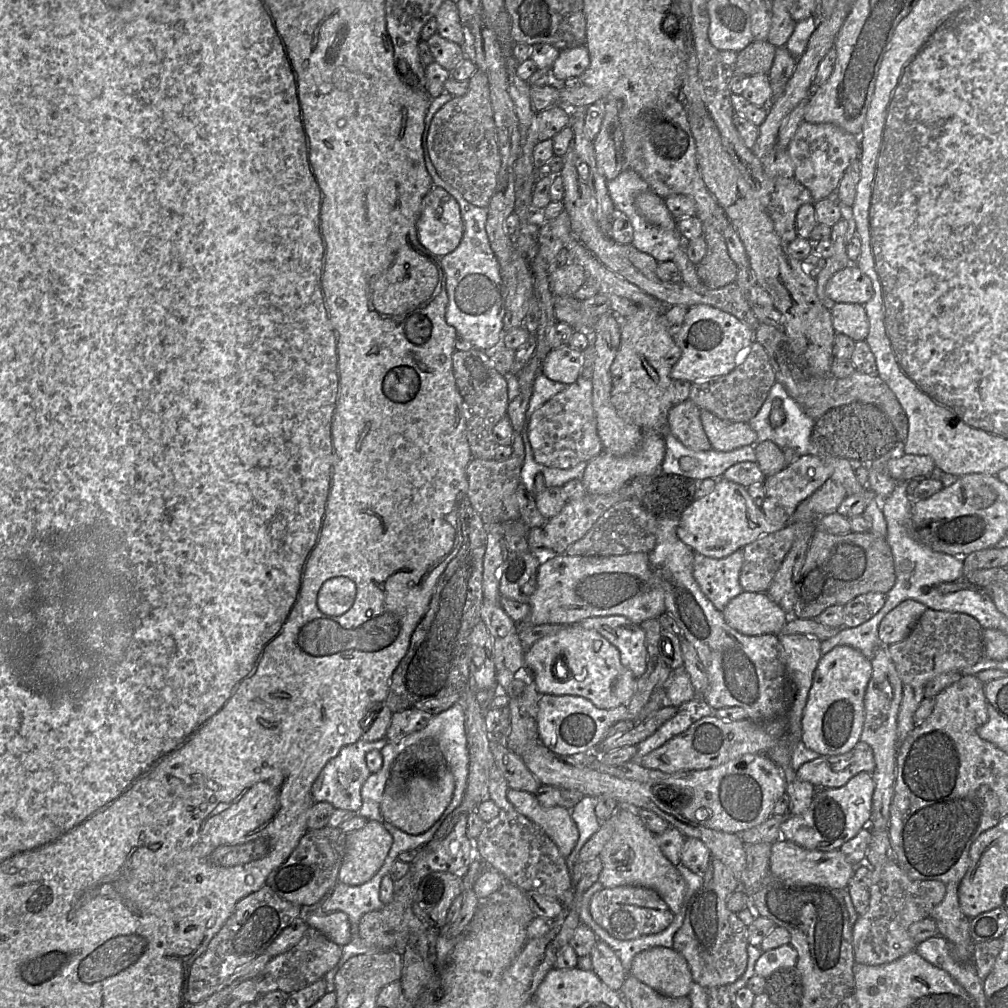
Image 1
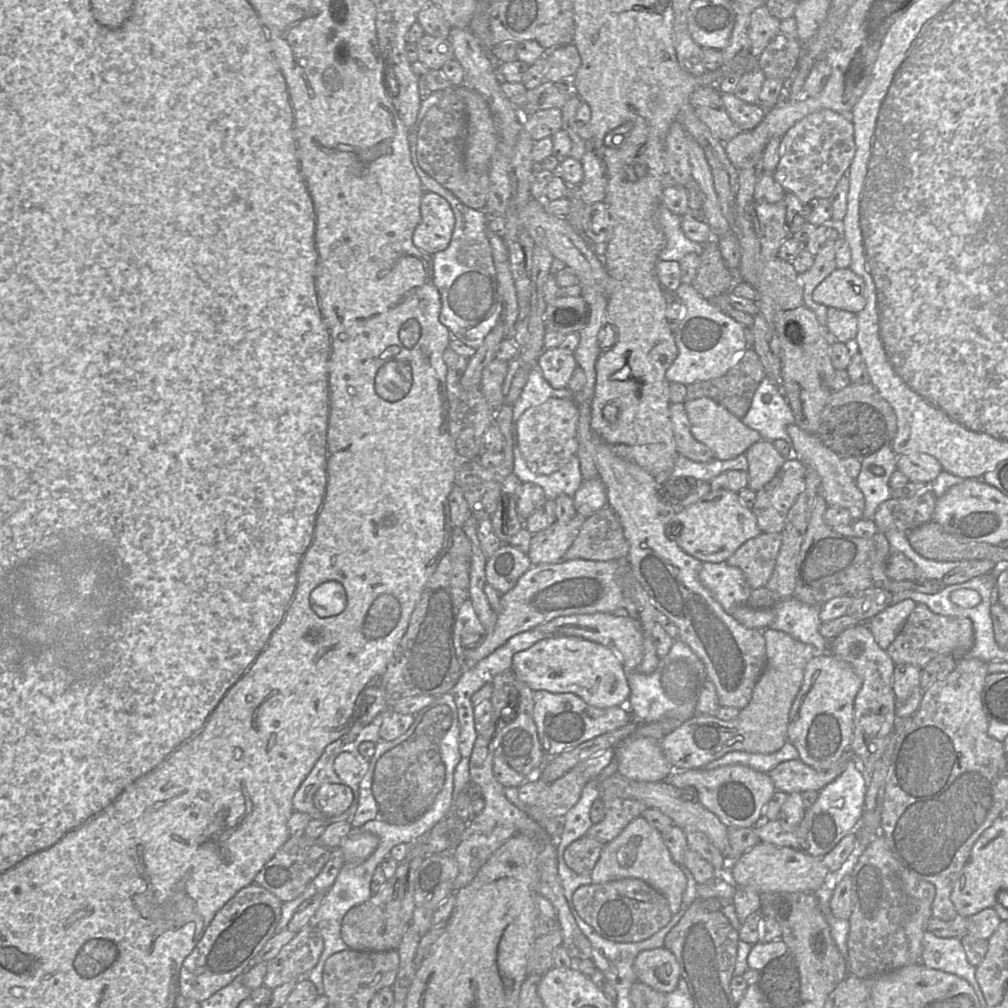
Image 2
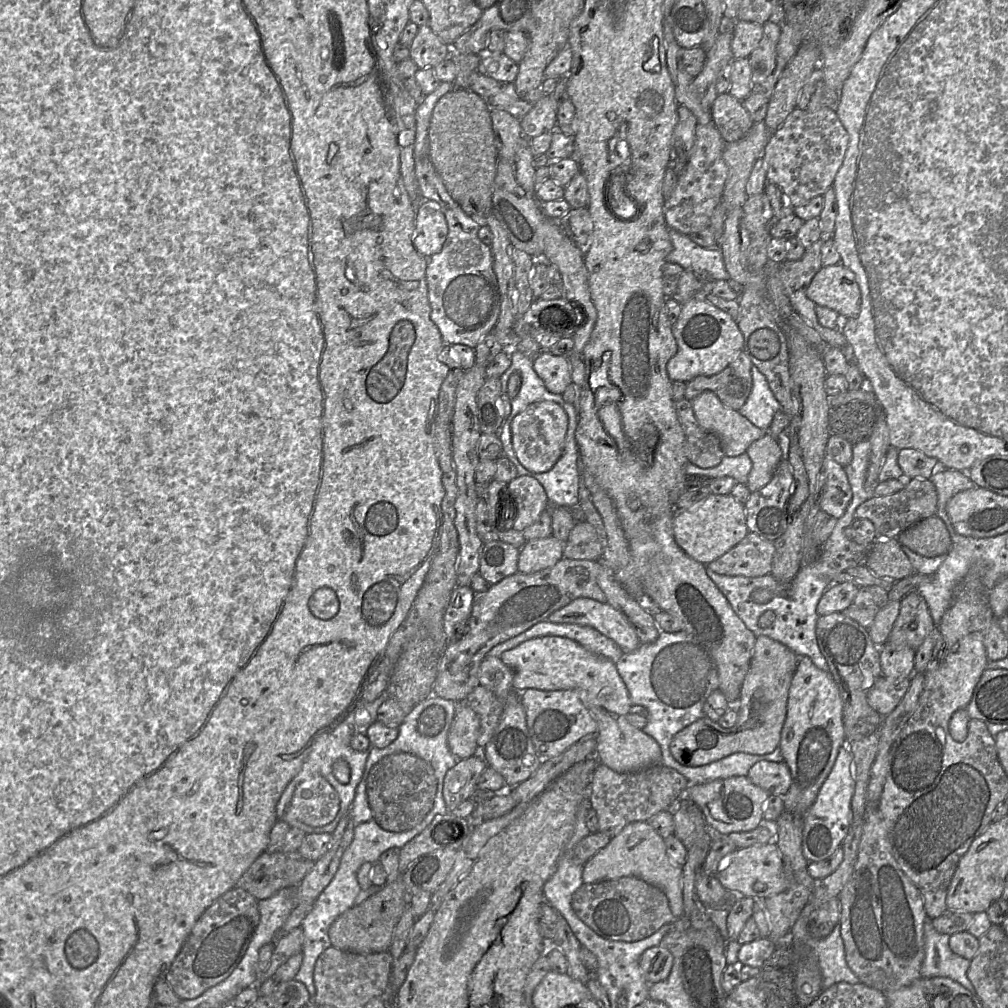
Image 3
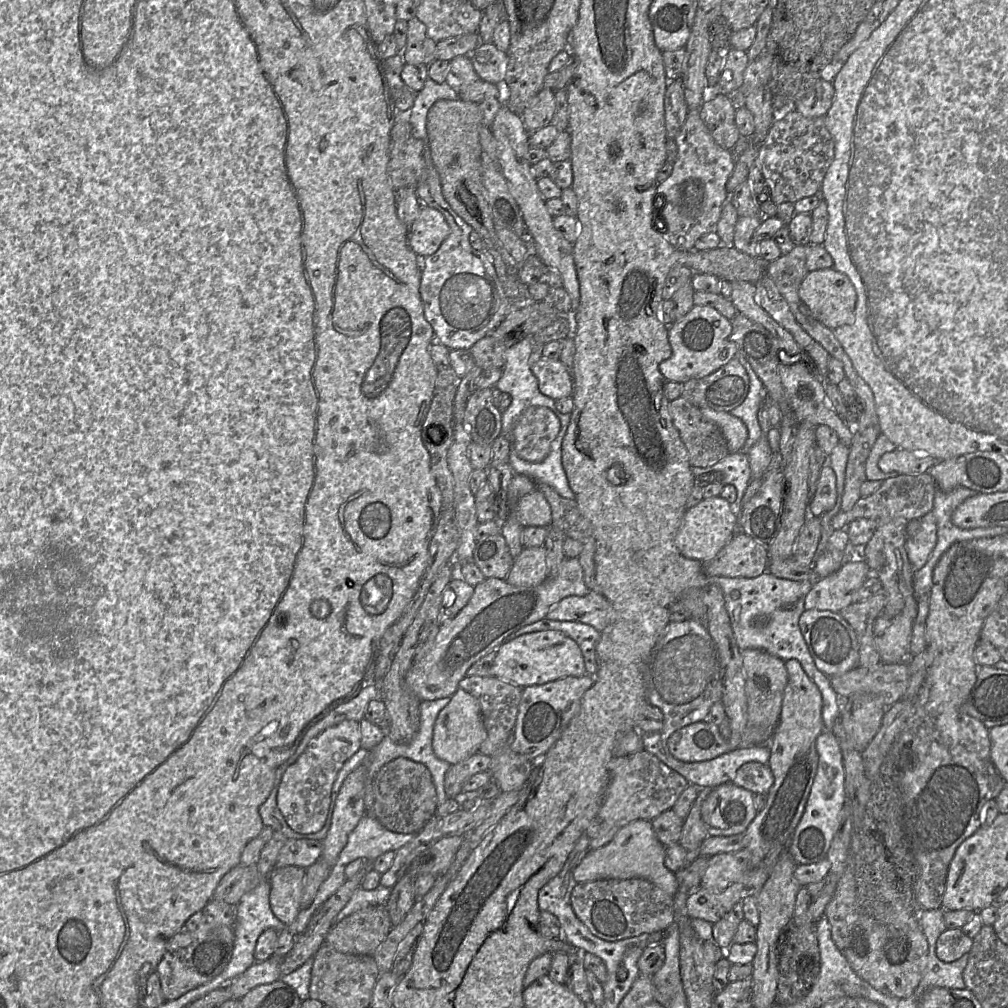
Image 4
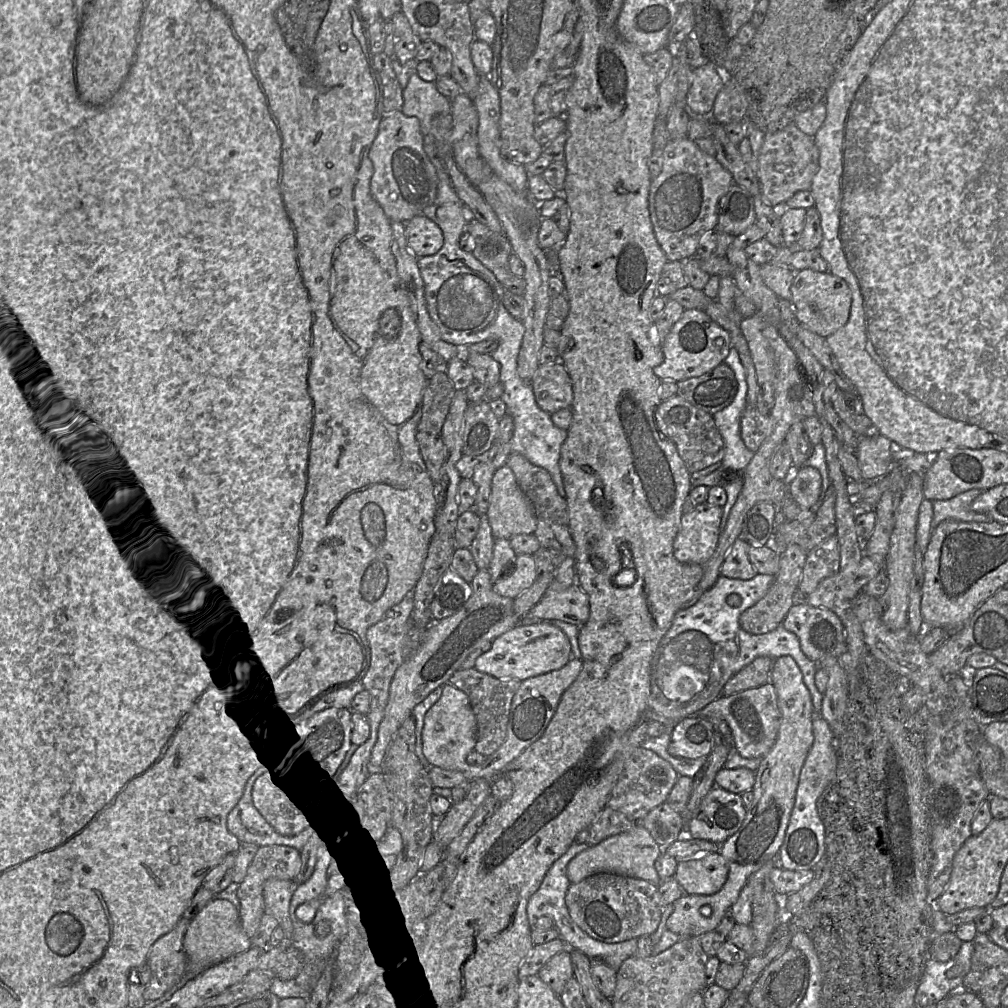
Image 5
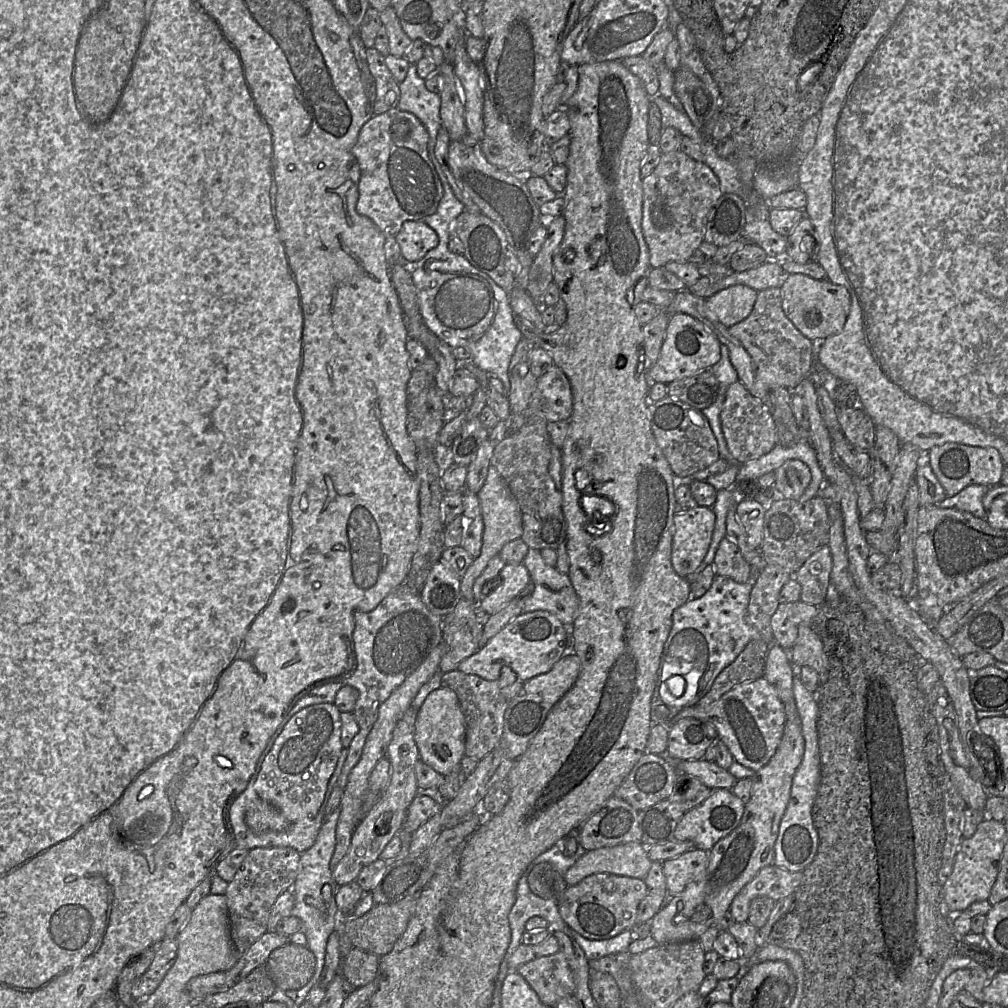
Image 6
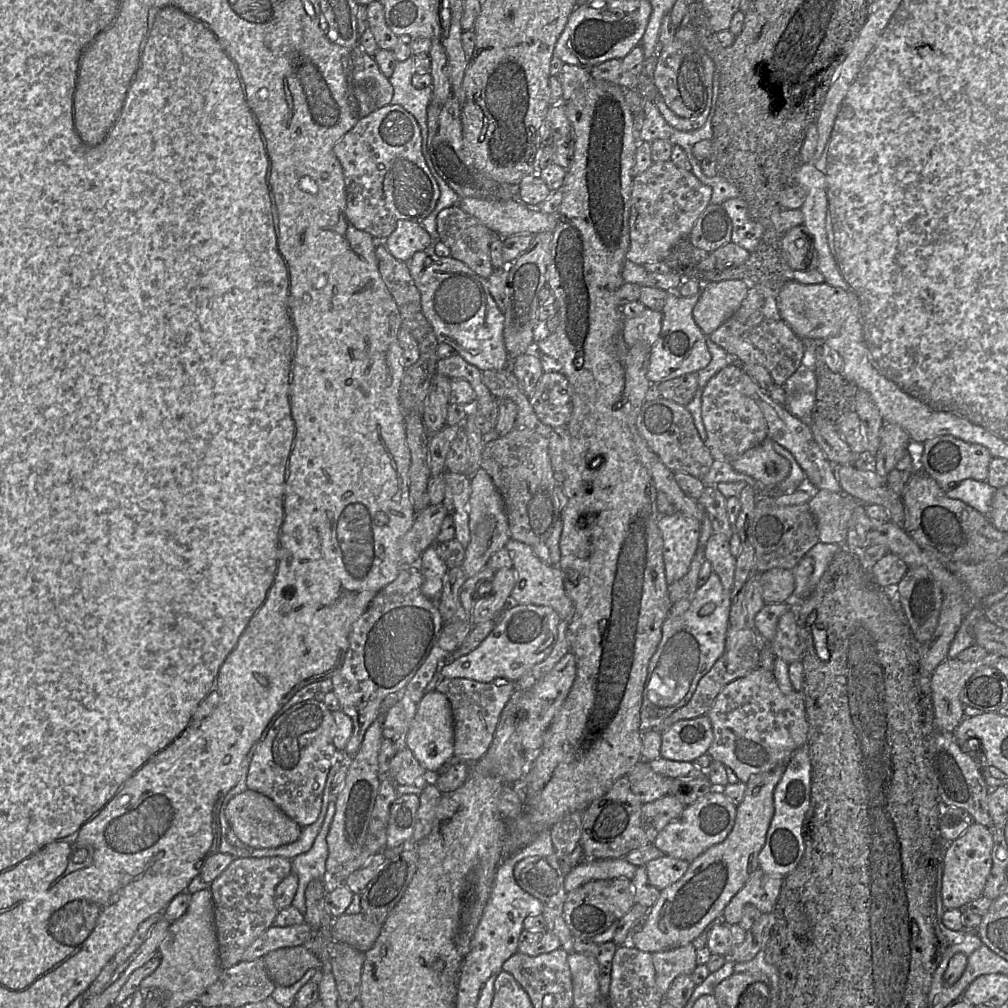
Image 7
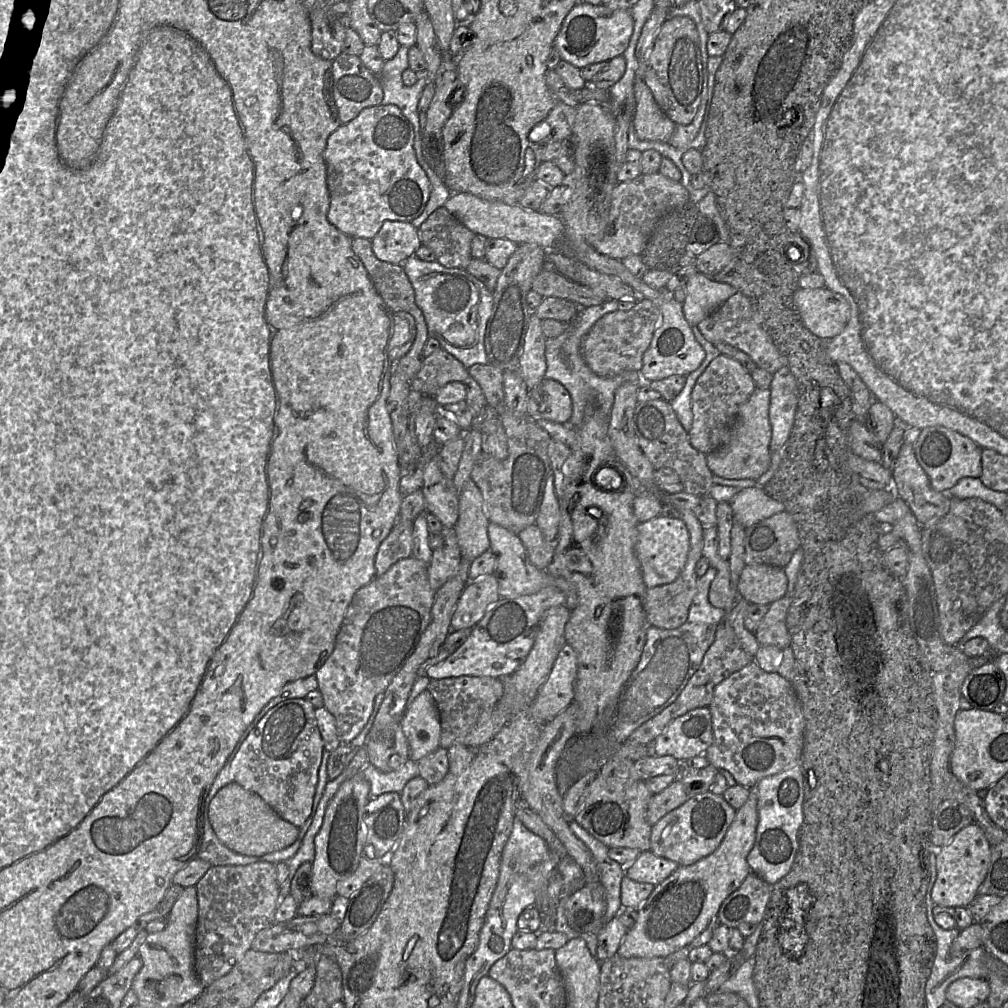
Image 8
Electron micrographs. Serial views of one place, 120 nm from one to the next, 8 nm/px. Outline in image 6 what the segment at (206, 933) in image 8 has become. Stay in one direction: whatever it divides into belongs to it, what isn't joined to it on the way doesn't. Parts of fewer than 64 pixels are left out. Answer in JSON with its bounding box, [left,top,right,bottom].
[225,847,301,954]

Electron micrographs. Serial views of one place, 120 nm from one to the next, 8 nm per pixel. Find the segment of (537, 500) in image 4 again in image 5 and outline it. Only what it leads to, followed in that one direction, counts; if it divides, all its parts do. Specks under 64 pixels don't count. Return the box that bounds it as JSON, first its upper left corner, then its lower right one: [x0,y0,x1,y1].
[485,466,537,540]

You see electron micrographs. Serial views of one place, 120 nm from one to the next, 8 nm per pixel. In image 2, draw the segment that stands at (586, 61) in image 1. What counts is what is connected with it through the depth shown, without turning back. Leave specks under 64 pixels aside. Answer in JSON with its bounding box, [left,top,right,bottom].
[544,45,581,83]

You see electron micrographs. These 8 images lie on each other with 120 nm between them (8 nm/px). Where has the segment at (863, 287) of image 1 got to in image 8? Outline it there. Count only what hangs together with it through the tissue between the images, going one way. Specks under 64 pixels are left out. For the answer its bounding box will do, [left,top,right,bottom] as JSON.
[793,287,850,341]

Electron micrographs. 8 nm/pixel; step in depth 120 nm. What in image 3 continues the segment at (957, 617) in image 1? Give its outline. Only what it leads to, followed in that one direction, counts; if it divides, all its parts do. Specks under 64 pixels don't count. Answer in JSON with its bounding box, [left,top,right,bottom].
[888,591,935,649]

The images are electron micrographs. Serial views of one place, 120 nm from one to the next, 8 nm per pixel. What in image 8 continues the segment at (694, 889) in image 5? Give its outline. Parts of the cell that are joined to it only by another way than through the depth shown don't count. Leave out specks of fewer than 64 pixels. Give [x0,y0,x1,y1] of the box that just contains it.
[624,851,678,886]

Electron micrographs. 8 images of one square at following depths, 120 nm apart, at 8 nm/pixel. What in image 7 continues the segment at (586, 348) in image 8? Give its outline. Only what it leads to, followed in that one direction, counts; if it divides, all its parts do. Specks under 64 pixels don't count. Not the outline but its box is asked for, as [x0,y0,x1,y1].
[623,308,661,348]

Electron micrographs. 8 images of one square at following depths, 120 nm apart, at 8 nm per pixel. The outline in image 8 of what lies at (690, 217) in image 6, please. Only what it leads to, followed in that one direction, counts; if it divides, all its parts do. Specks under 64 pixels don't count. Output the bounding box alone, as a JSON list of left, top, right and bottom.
[593,172,689,260]

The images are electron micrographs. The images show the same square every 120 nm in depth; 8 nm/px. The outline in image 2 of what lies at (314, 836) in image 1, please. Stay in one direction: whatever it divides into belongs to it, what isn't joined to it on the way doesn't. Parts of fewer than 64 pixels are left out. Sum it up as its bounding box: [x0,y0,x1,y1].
[254,835,332,902]

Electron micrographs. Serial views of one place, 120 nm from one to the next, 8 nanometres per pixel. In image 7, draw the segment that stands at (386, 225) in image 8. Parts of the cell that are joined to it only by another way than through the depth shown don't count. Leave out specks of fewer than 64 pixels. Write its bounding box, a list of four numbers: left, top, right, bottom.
[384,220,431,262]

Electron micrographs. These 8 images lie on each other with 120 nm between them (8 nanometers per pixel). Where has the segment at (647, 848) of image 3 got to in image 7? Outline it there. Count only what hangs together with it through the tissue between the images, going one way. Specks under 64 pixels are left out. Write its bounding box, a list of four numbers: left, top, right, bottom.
[564,858,637,892]

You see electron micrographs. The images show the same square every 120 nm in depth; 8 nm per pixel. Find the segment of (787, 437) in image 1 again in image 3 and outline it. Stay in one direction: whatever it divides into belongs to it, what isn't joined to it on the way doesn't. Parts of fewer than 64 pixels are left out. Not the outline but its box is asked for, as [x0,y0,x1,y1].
[738,367,781,430]

